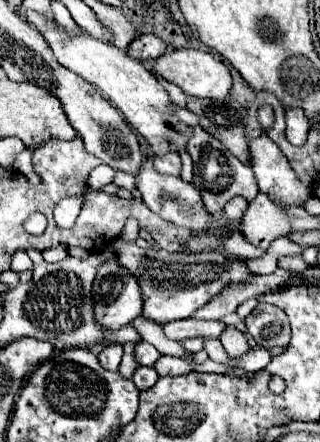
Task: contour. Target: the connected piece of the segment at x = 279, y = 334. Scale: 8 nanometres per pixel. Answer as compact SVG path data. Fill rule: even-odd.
M258 304L248 318L244 318L244 324L252 338L262 348L274 348L274 346L288 346L290 342L290 322L288 316L272 306L272 304Z

